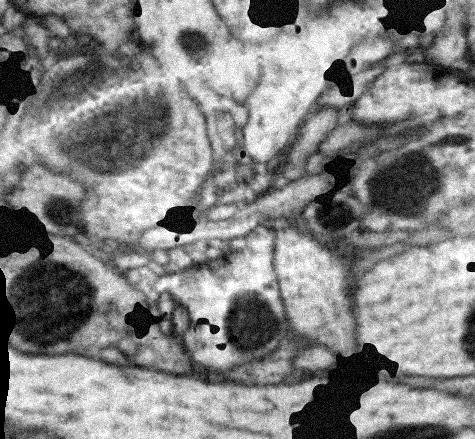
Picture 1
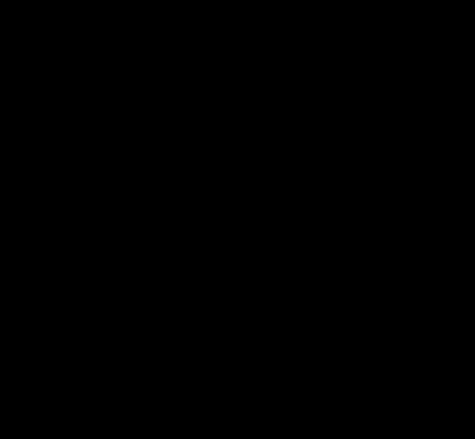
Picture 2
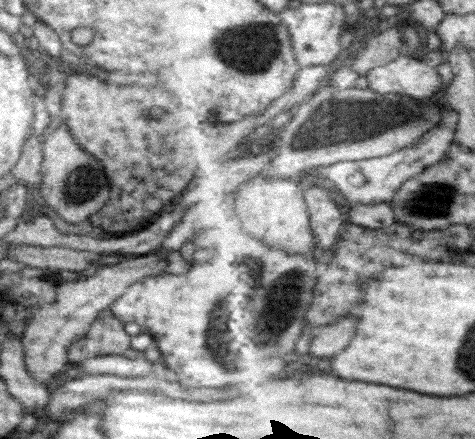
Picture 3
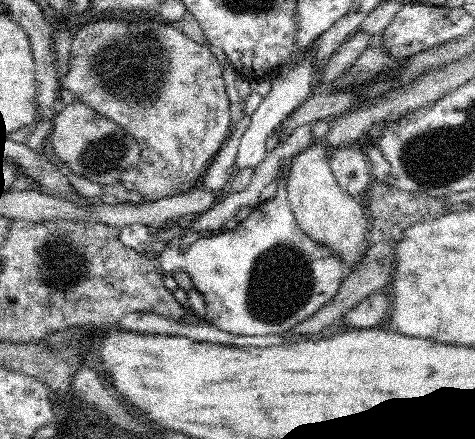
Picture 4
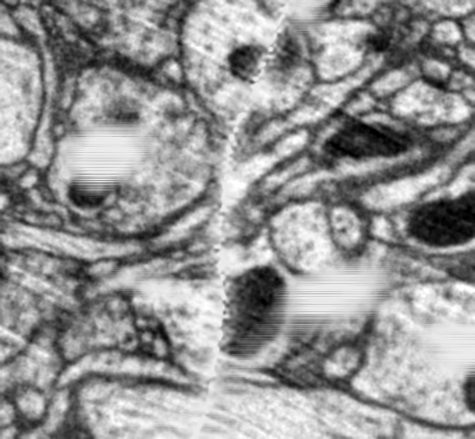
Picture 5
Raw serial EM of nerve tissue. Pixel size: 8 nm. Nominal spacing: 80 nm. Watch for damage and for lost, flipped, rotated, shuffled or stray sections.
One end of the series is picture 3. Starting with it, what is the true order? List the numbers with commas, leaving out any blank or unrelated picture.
3, 5, 4, 1

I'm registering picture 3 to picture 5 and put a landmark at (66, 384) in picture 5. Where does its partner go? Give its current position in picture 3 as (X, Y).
(67, 386)

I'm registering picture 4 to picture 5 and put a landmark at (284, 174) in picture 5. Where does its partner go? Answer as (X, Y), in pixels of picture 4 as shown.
(288, 122)

